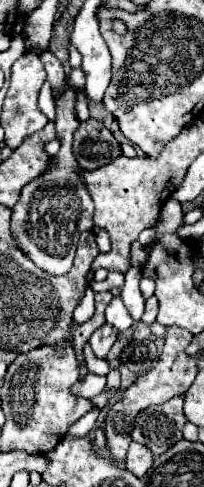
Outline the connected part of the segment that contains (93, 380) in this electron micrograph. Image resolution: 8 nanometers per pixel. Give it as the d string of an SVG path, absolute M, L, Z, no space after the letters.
M87 373L81 381L77 381L73 387L71 387L71 393L75 397L95 397L99 395L101 391L105 389L105 377L103 375L95 375L95 373Z

